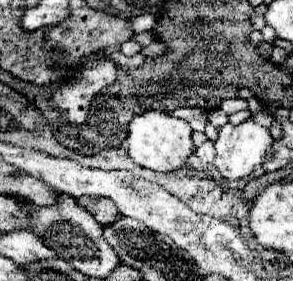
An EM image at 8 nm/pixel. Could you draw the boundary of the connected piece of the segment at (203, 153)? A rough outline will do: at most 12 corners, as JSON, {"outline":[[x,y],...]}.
{"outline":[[206,139],[196,147],[196,155],[210,163],[214,159],[214,143]]}

